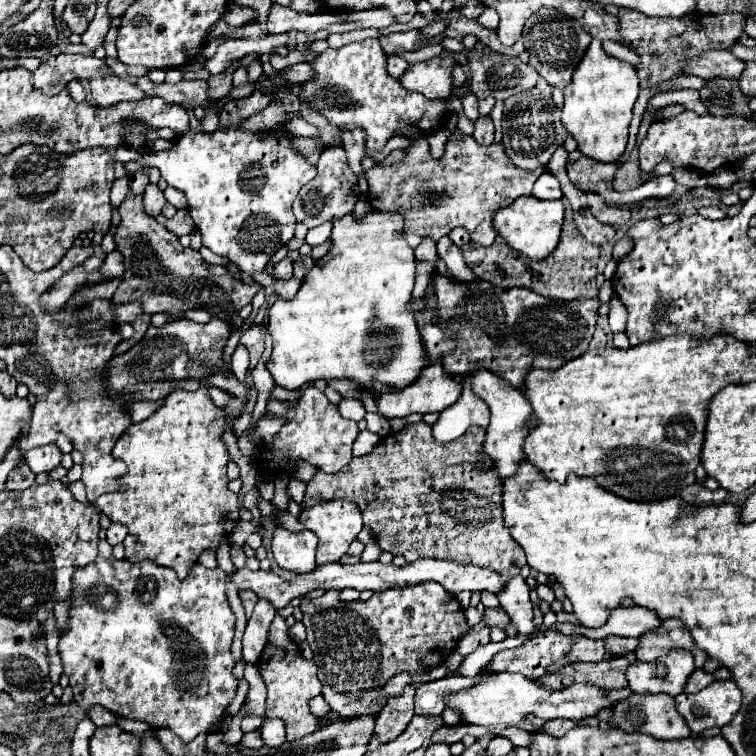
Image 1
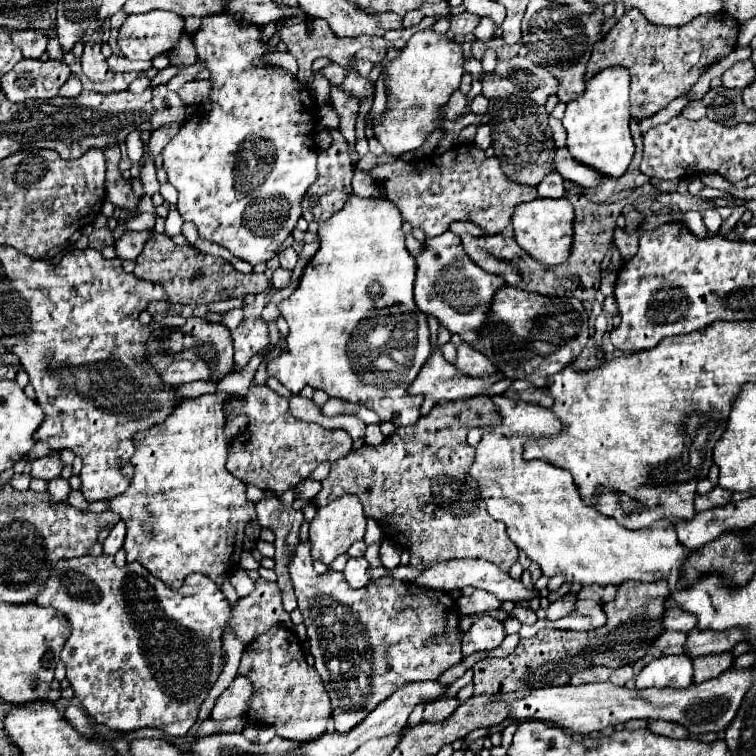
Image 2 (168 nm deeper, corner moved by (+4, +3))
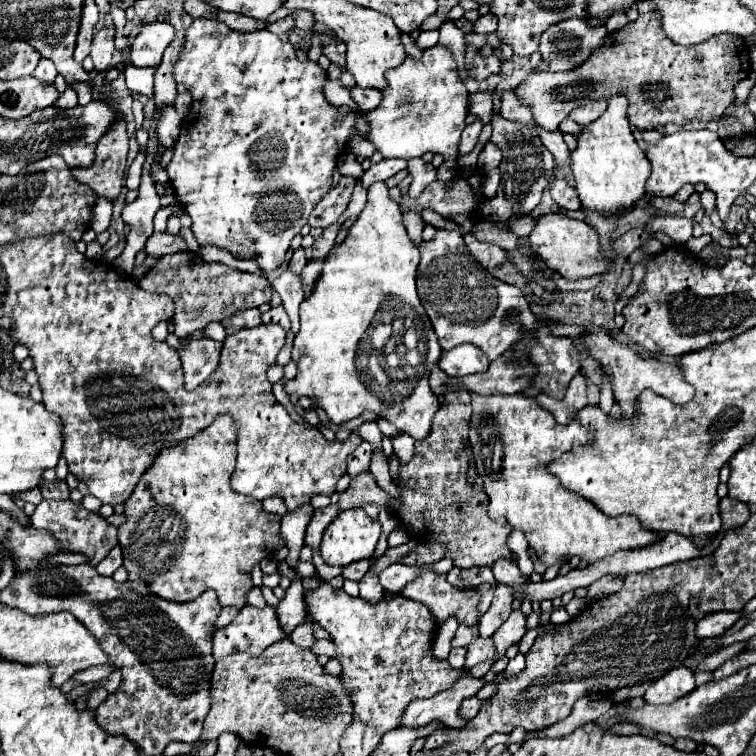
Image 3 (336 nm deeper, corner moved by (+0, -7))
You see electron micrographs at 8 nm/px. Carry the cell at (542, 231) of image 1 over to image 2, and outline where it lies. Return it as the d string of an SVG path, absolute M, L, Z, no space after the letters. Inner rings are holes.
M536 198L516 206L512 226L518 246L526 250L526 254L530 254L534 260L542 262L544 266L556 266L568 260L574 236L574 208L566 198Z

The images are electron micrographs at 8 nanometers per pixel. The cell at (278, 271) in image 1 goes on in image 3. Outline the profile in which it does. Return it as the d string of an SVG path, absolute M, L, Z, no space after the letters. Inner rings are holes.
M298 248L298 250L294 250L294 254L292 254L292 258L290 258L290 262L288 262L288 270L290 272L296 272L296 274L300 274L302 272L302 268L306 266L306 256L304 256L304 250L302 248Z

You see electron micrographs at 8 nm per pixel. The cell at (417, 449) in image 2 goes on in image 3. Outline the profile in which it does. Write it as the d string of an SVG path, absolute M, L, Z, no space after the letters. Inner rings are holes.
M454 398L448 404L442 404L440 410L434 416L432 422L432 432L424 438L424 440L416 440L416 452L408 462L400 462L398 468L398 480L394 480L394 484L400 490L400 498L392 498L388 492L384 492L378 484L376 478L370 472L362 472L358 476L350 478L350 486L348 490L344 490L340 494L338 506L342 510L348 508L356 508L356 506L364 506L364 504L372 504L378 510L382 506L386 506L398 520L402 520L402 512L406 512L406 508L410 508L410 504L414 504L414 540L418 544L428 544L428 542L440 542L446 546L446 556L452 558L454 566L458 568L474 568L474 566L488 566L492 568L494 562L498 558L510 558L512 562L516 562L516 556L510 552L510 548L506 546L506 540L512 532L512 528L508 526L508 522L504 518L498 520L490 520L488 518L488 496L484 494L484 490L478 484L470 484L466 478L466 470L468 470L468 432L470 432L470 400L458 400Z

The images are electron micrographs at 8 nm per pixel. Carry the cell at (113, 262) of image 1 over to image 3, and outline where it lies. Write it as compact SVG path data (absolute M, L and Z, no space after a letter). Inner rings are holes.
M154 232L144 246L144 252L152 258L158 258L164 254L174 254L174 252L184 252L184 250L186 250L184 240L180 236L168 234L168 232Z

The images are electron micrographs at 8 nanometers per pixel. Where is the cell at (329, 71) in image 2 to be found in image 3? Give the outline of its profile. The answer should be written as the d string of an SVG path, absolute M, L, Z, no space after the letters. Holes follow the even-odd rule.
M358 86L352 88L352 100L358 104L360 112L374 110L380 104L380 96L382 96L382 92L374 90L374 88L358 88Z

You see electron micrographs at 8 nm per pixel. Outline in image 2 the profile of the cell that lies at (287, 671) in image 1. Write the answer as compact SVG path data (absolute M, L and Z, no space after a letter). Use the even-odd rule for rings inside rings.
M274 626L246 644L238 676L246 676L254 688L246 706L246 718L250 722L274 726L278 736L296 742L312 742L326 732L328 718L332 716L328 692L316 668L306 662L302 644L290 628Z

